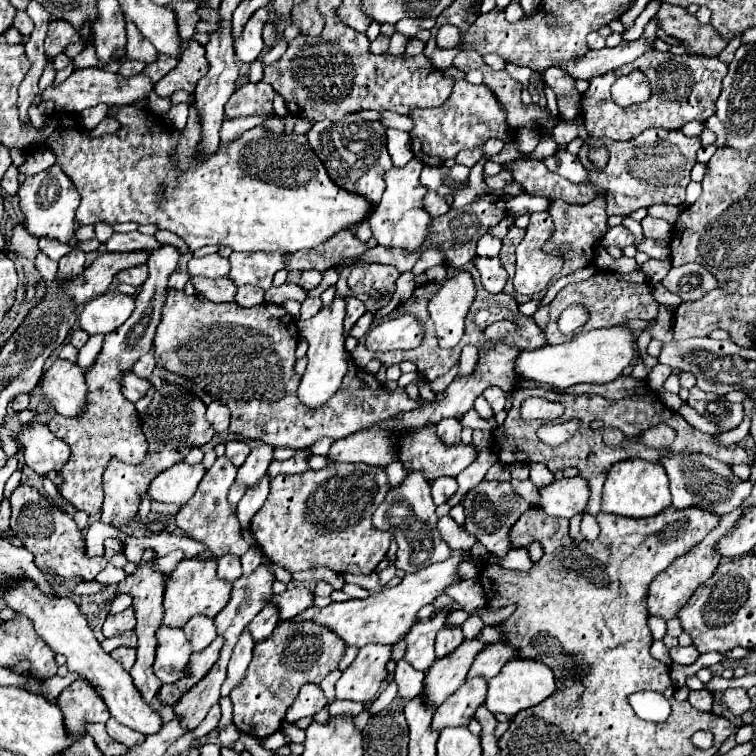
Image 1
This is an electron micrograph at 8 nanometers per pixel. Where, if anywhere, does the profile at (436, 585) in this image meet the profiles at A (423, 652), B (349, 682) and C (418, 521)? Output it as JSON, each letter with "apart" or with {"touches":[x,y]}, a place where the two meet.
{"A":{"touches":[409,628]},"B":{"touches":[375,643]},"C":{"touches":[431,564]}}

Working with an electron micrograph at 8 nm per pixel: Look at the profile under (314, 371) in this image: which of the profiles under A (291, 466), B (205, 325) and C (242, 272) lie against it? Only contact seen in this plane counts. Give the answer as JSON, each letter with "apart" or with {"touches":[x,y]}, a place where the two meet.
{"A":"apart","B":{"touches":[328,399]},"C":"apart"}

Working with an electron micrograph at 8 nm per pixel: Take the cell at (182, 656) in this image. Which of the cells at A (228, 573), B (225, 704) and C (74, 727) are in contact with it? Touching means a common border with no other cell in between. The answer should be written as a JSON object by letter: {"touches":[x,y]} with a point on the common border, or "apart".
{"A":"apart","B":"apart","C":"apart"}

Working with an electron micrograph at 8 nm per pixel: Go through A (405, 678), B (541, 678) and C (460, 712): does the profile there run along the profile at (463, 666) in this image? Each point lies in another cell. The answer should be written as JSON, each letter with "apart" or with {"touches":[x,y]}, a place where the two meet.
{"A":{"touches":[424,684]},"B":"apart","C":{"touches":[451,694]}}

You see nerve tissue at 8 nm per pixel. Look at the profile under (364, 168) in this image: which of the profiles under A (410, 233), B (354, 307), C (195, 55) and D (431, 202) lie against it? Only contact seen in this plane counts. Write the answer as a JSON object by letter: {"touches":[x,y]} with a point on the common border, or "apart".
{"A":{"touches":[385,184]},"B":"apart","C":"apart","D":"apart"}

